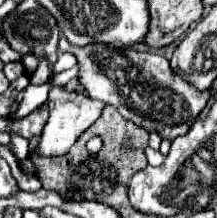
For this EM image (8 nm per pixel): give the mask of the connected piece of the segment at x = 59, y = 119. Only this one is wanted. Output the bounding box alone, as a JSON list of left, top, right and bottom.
[36,87,104,157]

